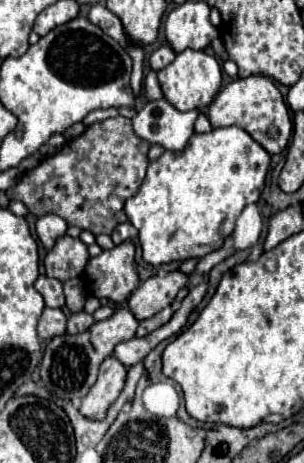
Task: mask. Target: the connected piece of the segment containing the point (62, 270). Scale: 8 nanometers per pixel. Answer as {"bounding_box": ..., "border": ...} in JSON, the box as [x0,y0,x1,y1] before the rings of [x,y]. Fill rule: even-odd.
{"bounding_box":[44,234,88,282],"border":[[[68,234],[58,238],[54,248],[44,258],[44,268],[48,278],[66,282],[84,272],[88,264],[88,248],[80,238],[70,238]]]}

